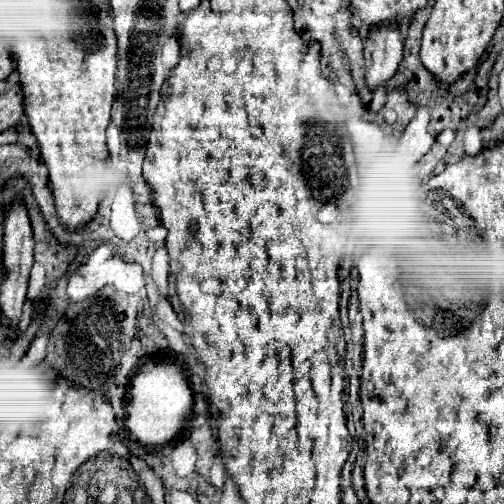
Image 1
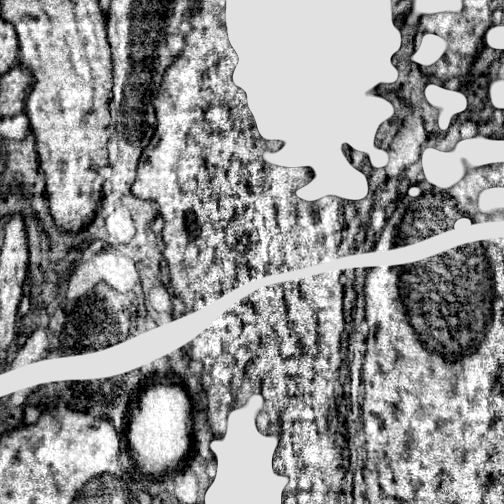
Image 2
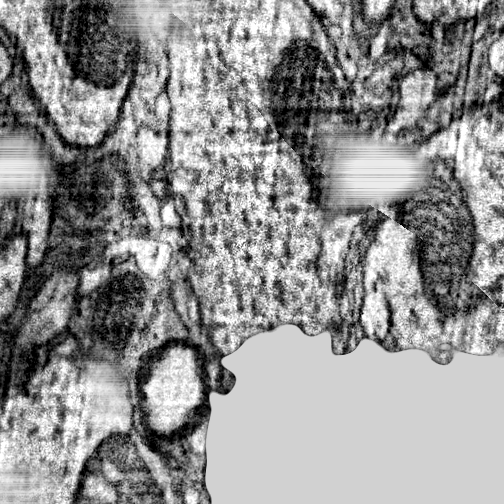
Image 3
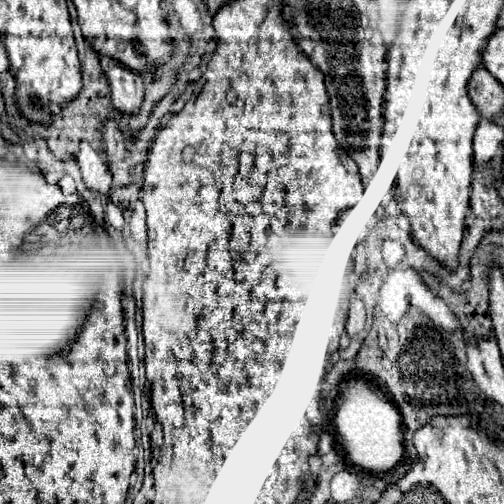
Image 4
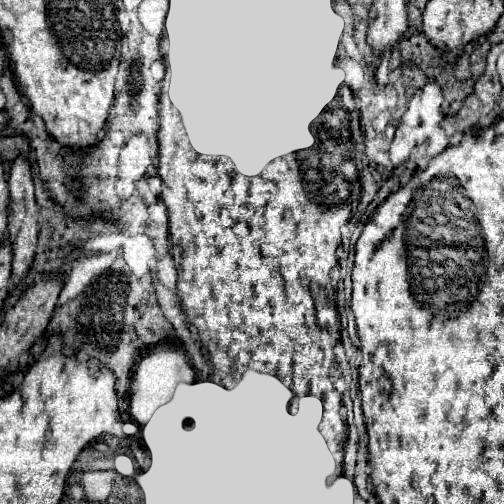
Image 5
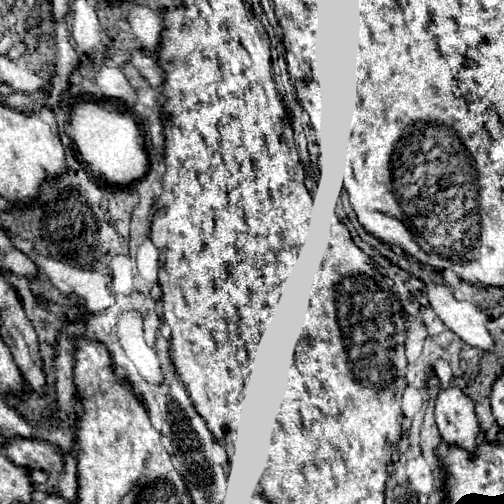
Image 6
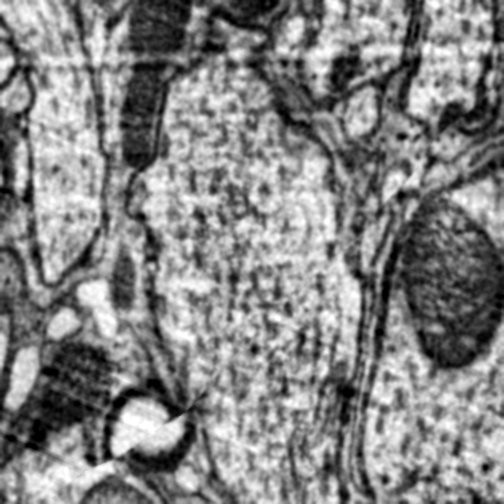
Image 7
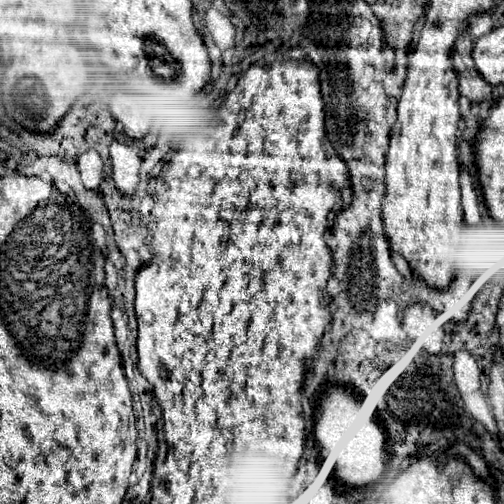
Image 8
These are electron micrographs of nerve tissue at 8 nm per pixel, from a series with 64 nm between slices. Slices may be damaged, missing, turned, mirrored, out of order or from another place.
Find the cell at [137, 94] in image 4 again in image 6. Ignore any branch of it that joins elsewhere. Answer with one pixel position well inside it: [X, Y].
[454, 414]

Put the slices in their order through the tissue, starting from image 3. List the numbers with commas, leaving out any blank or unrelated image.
3, 5, 6, 1, 2, 4, 7, 8

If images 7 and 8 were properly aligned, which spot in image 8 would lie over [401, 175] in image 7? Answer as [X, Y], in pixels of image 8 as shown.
[82, 147]

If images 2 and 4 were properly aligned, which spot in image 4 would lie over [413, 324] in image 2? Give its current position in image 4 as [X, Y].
[84, 312]

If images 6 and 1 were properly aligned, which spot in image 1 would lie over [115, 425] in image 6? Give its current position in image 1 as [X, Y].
[72, 128]

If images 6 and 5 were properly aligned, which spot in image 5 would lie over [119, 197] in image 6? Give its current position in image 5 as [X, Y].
[151, 341]

